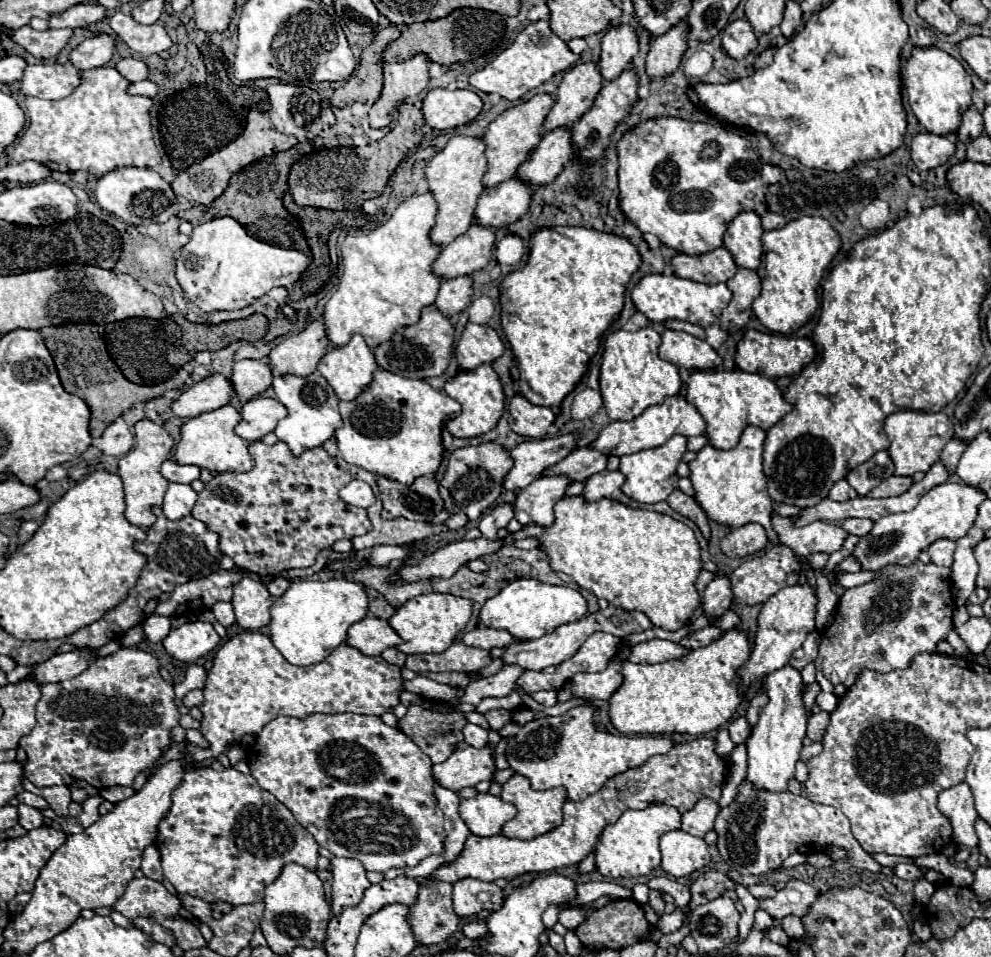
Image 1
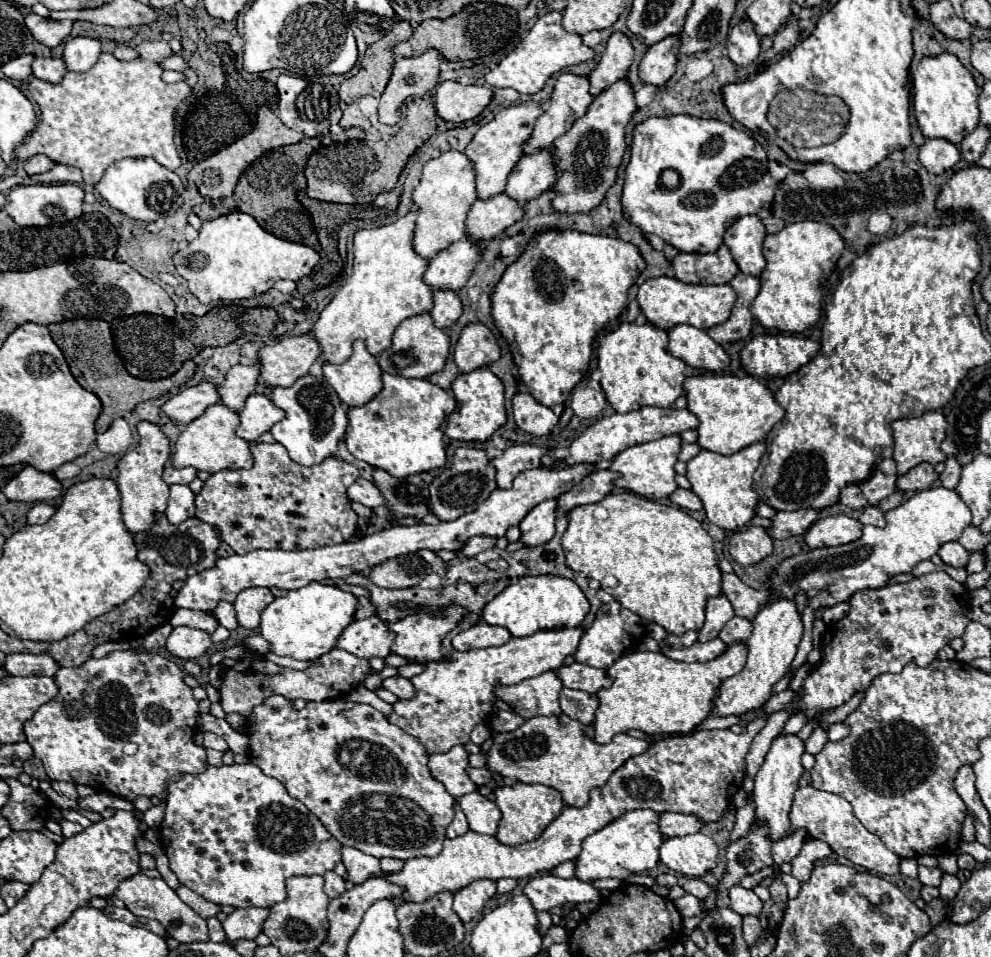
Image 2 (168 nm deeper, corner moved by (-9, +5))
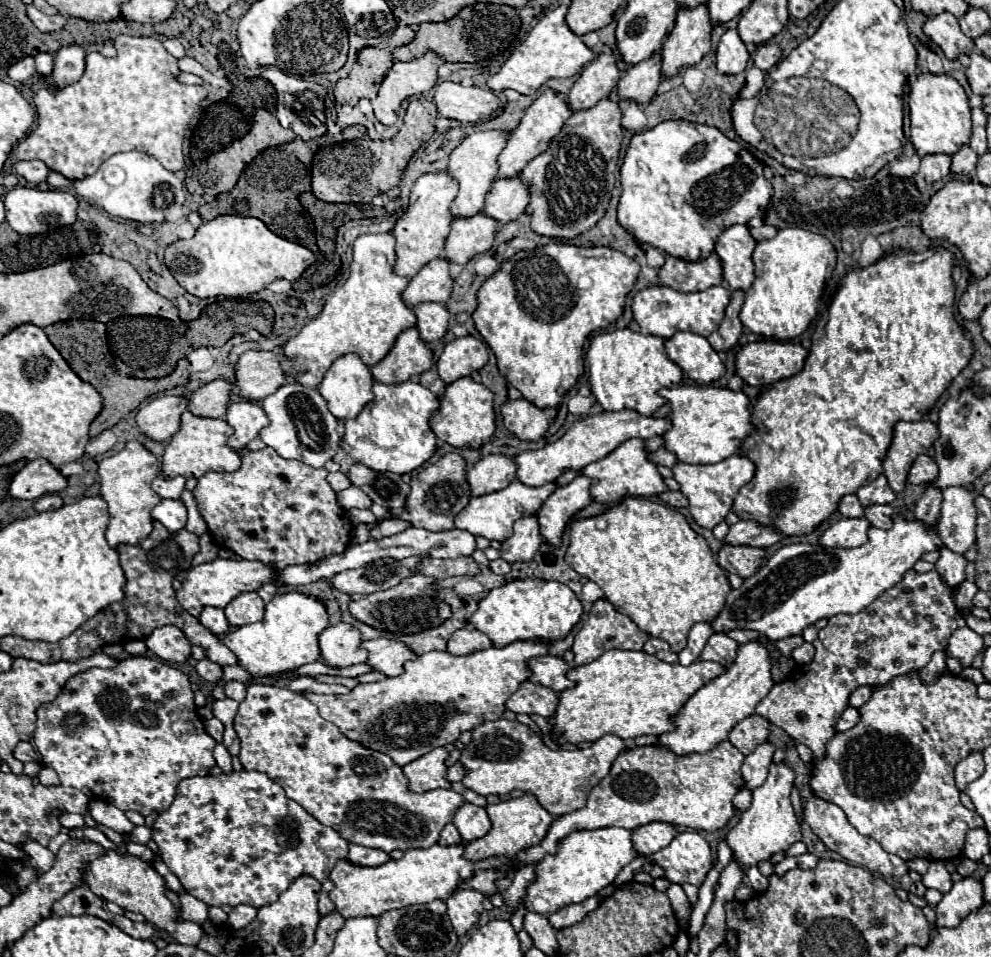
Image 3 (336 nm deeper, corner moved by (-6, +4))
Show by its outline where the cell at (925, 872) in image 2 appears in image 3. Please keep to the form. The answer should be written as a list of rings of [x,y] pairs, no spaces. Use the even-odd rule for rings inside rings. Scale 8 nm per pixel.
[[[933,861],[929,865],[929,871],[923,875],[923,885],[933,887],[933,889],[937,889],[941,893],[947,893],[953,883],[951,883],[951,875],[945,869],[945,865],[941,861]]]

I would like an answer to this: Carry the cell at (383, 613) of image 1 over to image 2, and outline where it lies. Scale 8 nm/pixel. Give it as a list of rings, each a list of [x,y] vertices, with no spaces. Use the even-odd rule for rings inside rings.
[[[346,586],[346,590],[350,590],[358,598],[358,608],[356,608],[356,616],[354,618],[360,620],[360,618],[368,618],[368,616],[376,614],[376,606],[372,604],[366,588],[362,588],[362,586]]]

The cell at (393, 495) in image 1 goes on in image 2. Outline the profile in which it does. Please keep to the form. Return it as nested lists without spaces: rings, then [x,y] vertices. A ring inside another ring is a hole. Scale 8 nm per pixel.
[[[376,468],[374,484],[386,498],[386,506],[390,512],[394,512],[396,518],[424,518],[432,512],[428,508],[428,482],[424,482],[420,474],[408,478],[394,478],[388,472]]]

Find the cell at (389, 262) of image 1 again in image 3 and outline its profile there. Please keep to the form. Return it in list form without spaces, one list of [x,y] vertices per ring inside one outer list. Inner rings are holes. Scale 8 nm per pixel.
[[[391,233],[361,235],[355,241],[349,279],[333,295],[329,295],[319,317],[311,319],[295,337],[291,337],[283,345],[285,359],[291,359],[291,361],[281,361],[281,371],[285,373],[285,383],[299,383],[299,385],[315,389],[321,385],[321,381],[323,381],[325,373],[329,371],[329,367],[333,365],[333,361],[343,355],[349,355],[349,353],[359,355],[359,359],[367,367],[373,367],[389,353],[389,349],[393,347],[399,333],[403,333],[405,329],[411,329],[415,325],[417,319],[413,315],[413,309],[401,301],[401,293],[407,287],[409,279],[395,275],[393,265],[395,265],[395,239]]]

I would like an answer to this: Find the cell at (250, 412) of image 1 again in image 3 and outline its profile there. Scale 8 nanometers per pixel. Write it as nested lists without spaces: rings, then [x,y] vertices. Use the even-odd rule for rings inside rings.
[[[239,401],[239,403],[229,405],[225,421],[235,431],[227,441],[227,445],[233,451],[243,451],[247,443],[253,441],[265,425],[269,425],[265,411],[255,401]]]

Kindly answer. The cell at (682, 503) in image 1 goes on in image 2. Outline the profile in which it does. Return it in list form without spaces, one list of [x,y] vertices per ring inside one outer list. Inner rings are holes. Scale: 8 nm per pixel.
[[[678,488],[670,494],[670,500],[672,500],[672,504],[676,504],[680,508],[686,508],[686,510],[702,510],[702,502],[692,490]]]

